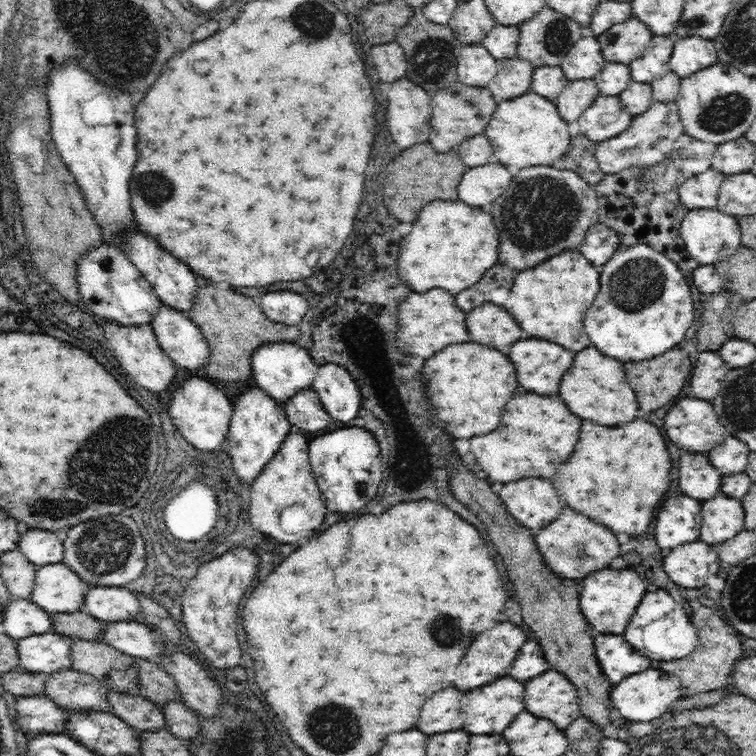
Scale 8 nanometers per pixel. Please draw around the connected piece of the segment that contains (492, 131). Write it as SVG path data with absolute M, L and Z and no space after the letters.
M530 90L522 96L497 103L485 135L493 148L493 160L517 171L534 166L558 166L570 148L568 123L557 112L556 103Z

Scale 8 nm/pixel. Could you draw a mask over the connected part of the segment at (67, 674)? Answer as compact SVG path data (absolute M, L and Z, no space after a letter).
M72 668L46 676L45 694L67 712L84 707L103 710L107 707L107 692L108 688L96 677Z

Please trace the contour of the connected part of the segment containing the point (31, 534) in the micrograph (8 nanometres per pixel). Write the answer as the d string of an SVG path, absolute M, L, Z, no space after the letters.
M23 527L18 549L38 568L63 562L63 540L50 530Z

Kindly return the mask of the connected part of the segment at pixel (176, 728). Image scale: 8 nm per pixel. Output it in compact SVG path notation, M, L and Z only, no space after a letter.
M183 701L166 702L161 706L165 726L181 740L194 740L200 732L200 715L190 709Z

